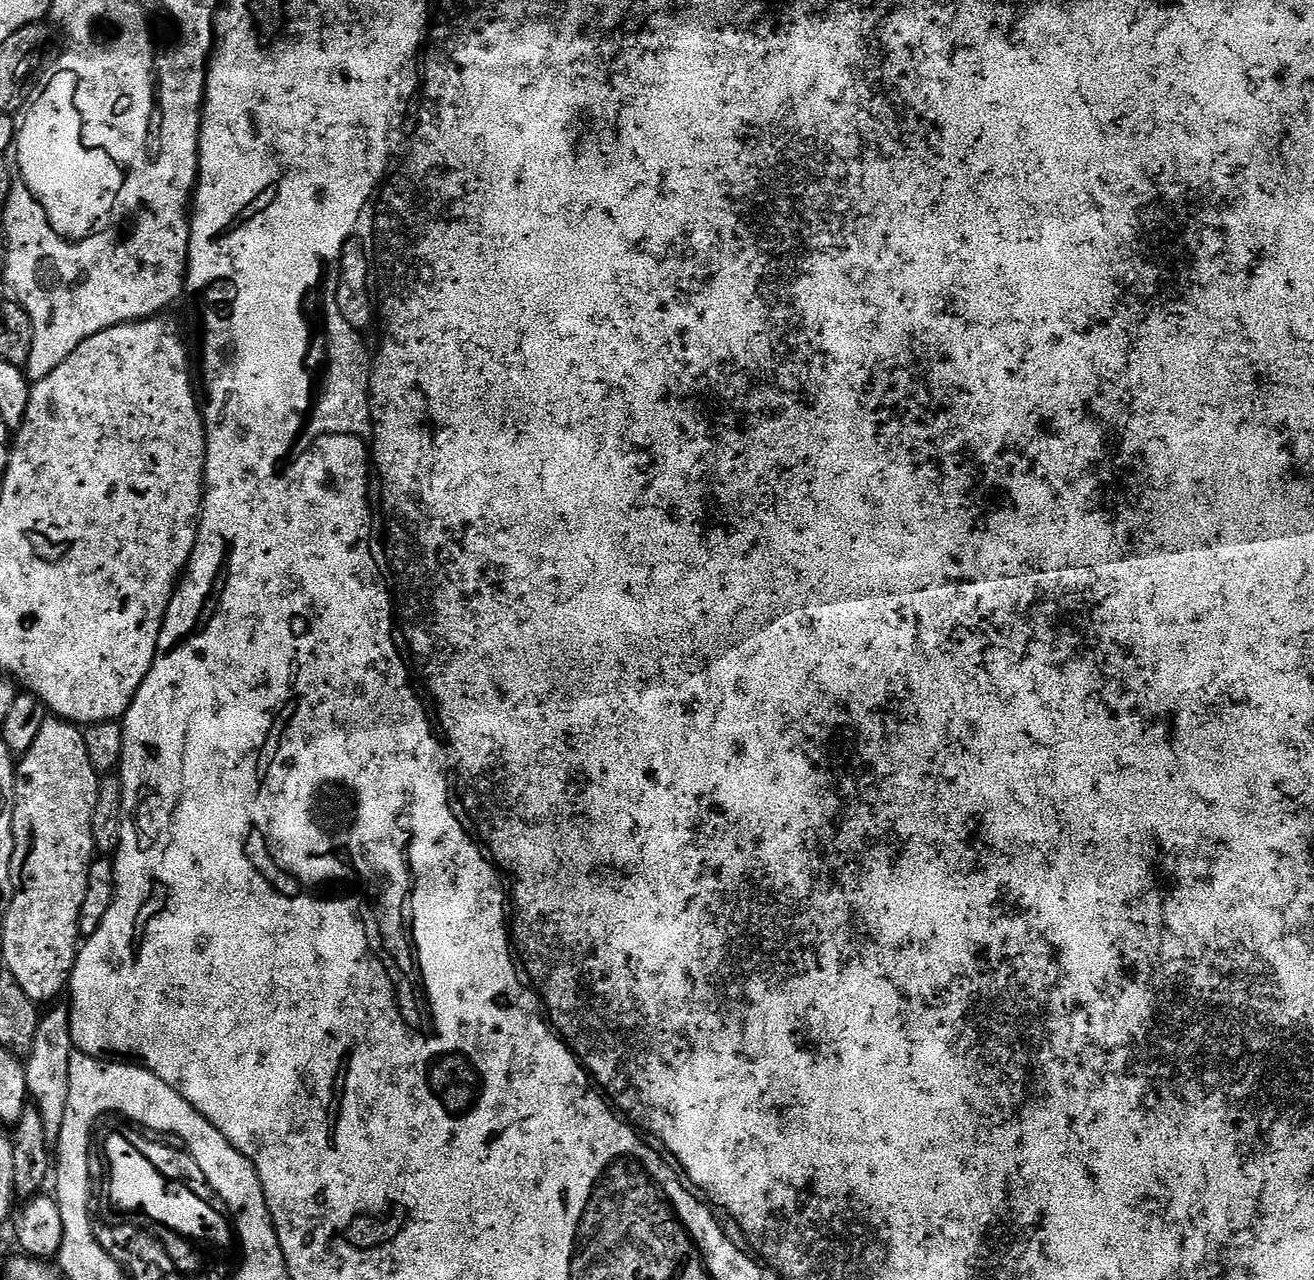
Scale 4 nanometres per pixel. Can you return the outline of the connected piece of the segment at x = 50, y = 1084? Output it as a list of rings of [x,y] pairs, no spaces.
[[[62,1006],[45,1011],[40,1018],[38,1034],[34,1034],[24,1069],[29,1097],[42,1114],[46,1138],[50,1142],[55,1142],[62,1134],[62,1118],[66,1118],[66,1102],[70,1098],[70,1058],[73,1051],[68,1008]]]

